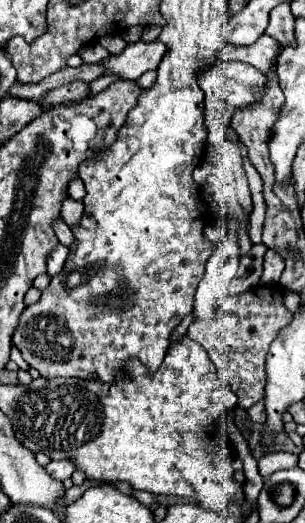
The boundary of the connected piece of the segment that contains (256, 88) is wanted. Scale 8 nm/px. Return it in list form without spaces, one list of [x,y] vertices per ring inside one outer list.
[[[243,62],[213,64],[199,74],[199,88],[205,92],[205,126],[209,130],[211,146],[217,146],[217,142],[223,140],[235,110],[253,106],[263,98],[265,86],[267,86],[267,76],[261,74],[257,68],[251,68],[249,64],[243,64]]]

